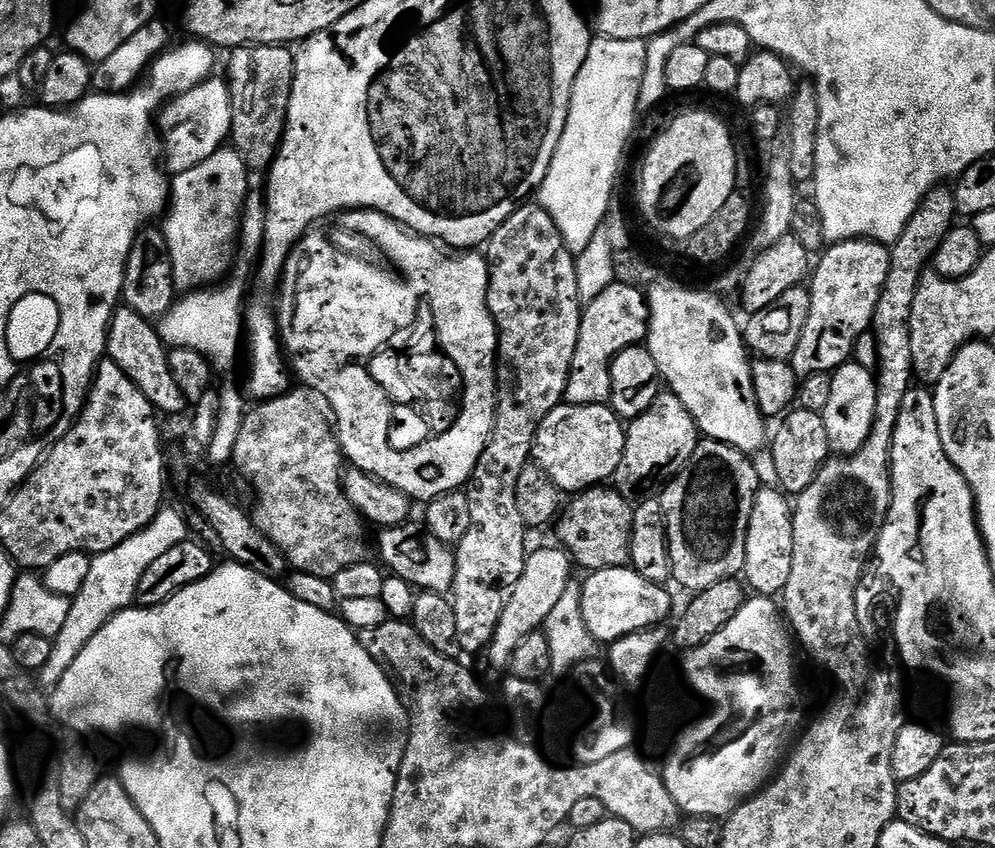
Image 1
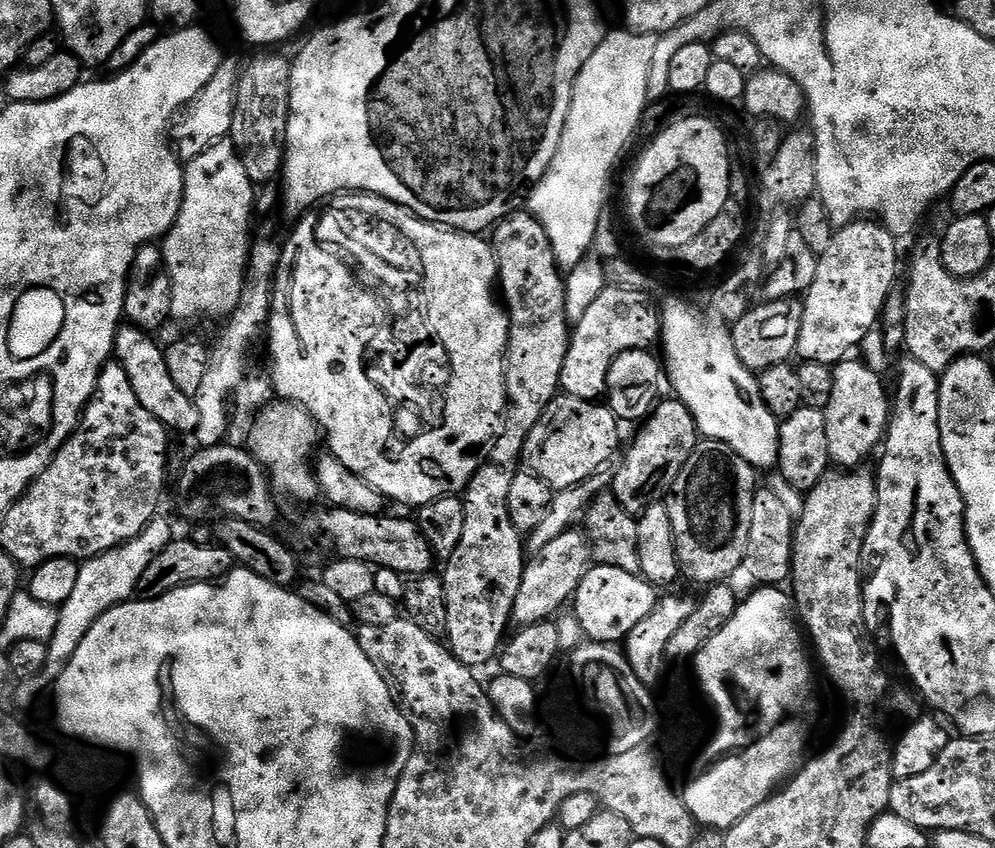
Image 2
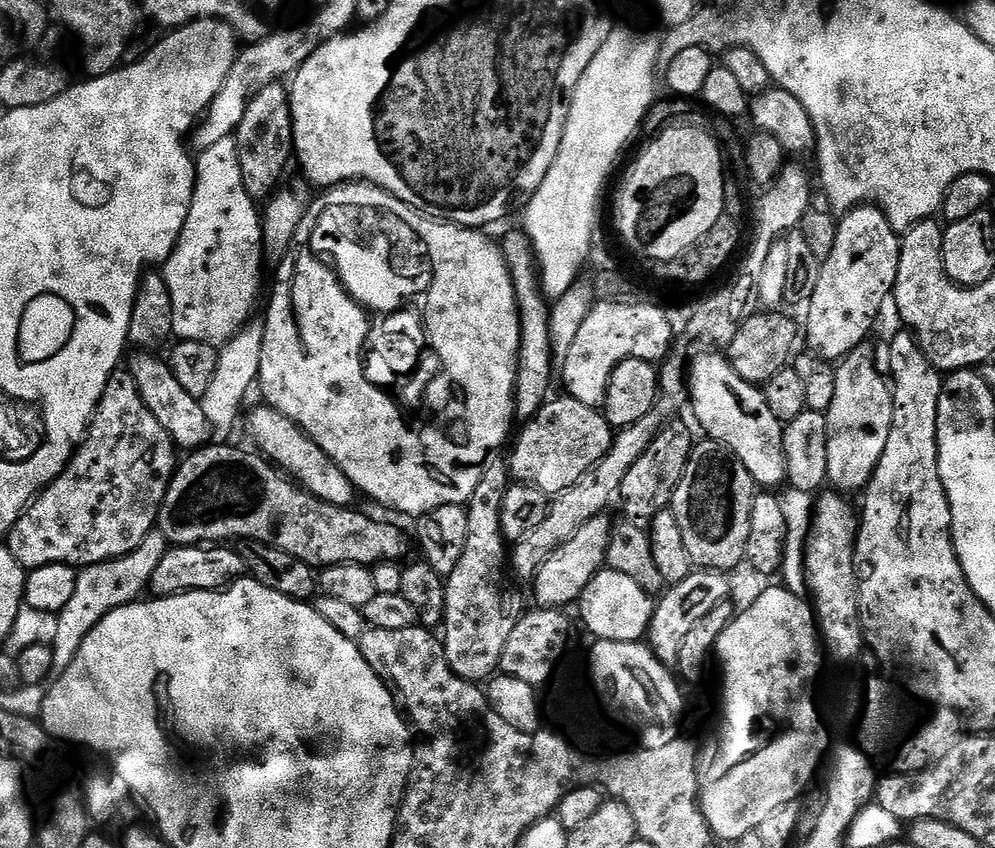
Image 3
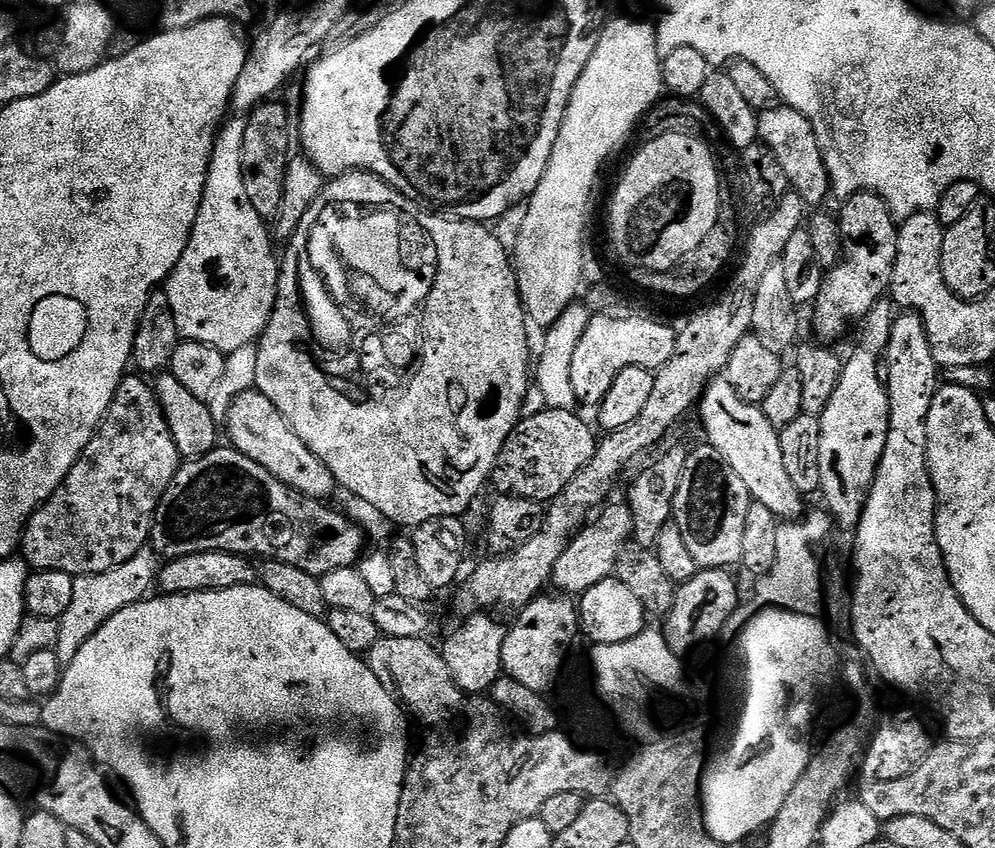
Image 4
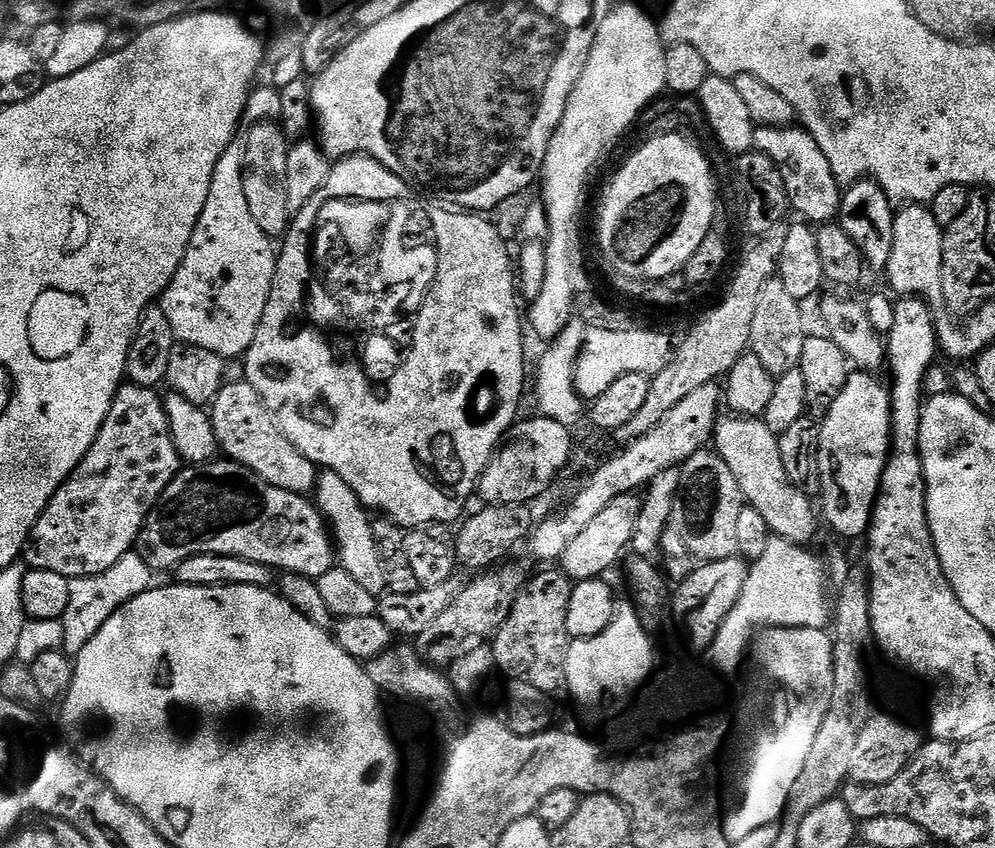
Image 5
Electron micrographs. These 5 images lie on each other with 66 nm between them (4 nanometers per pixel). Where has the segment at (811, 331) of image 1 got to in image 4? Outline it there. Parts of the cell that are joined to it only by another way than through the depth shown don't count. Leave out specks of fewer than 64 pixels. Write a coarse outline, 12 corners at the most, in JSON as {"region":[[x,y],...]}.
{"region":[[878,194],[838,211],[840,261],[814,301],[836,342],[892,286],[898,224]]}

